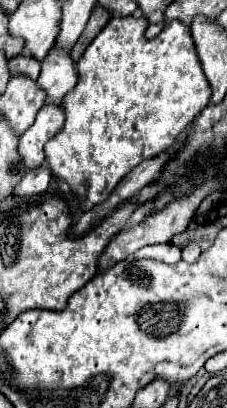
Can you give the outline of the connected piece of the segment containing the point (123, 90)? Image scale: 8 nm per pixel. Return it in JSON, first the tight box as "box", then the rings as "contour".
{"box":[45,16,211,204],"contour":[[[133,16],[111,18],[107,22],[107,26],[87,46],[85,54],[77,62],[79,82],[63,98],[63,132],[51,138],[45,146],[51,174],[59,180],[65,180],[79,196],[81,204],[85,204],[87,200],[87,190],[91,182],[95,184],[95,192],[101,194],[101,200],[105,200],[137,164],[173,148],[173,142],[209,104],[211,88],[201,70],[189,28],[179,22],[169,22],[163,32],[151,40],[143,36],[145,28],[147,20]]]}

